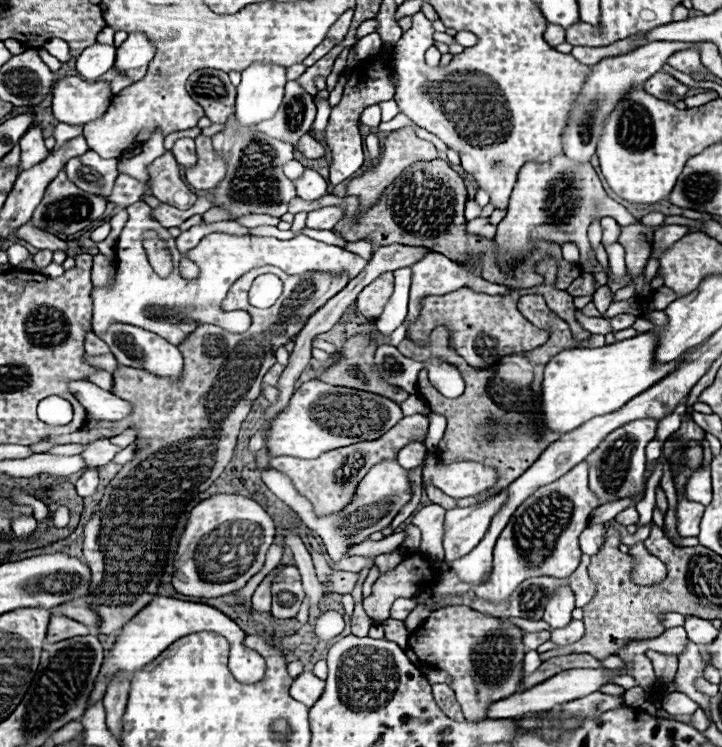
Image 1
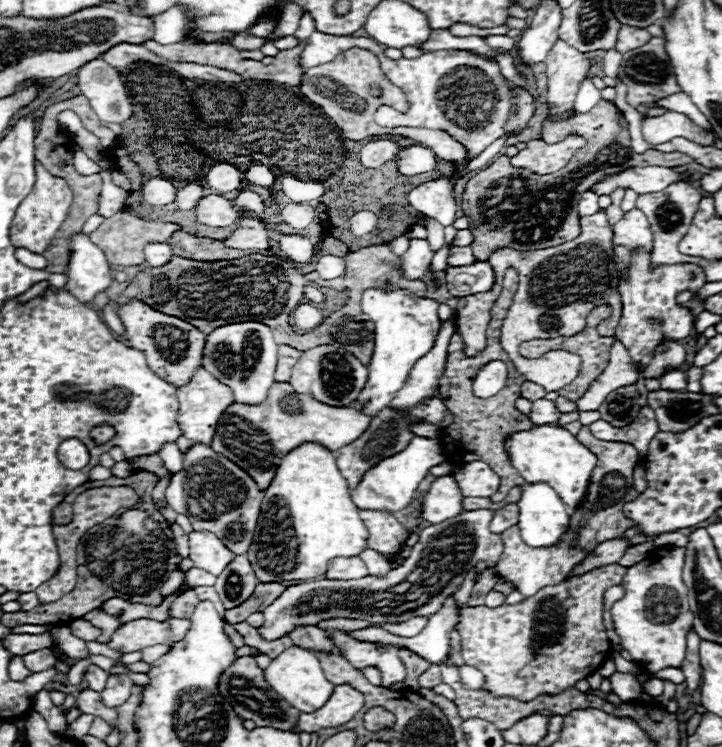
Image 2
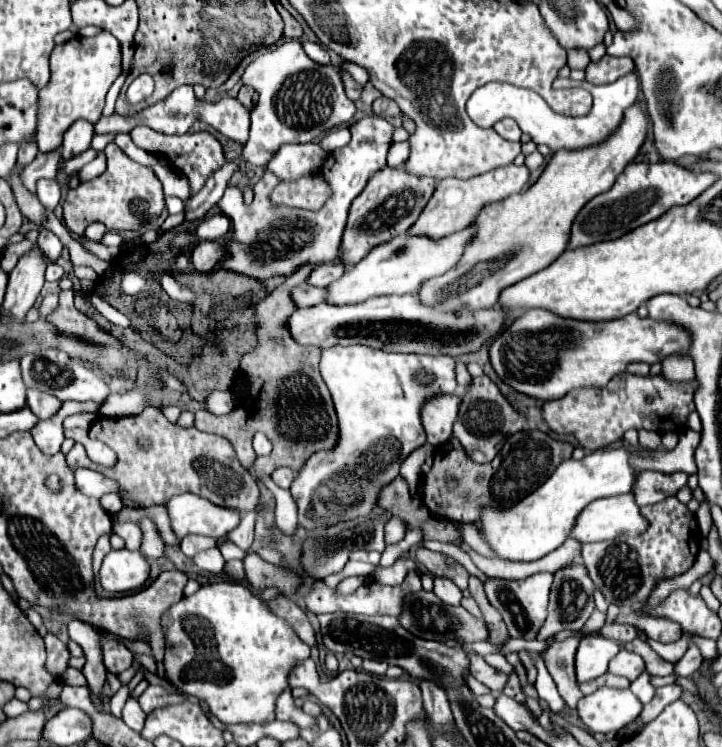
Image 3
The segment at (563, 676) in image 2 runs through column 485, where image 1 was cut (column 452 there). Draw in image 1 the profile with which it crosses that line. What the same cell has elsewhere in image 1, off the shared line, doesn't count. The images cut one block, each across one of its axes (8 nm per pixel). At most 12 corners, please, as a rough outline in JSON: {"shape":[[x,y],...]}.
{"shape":[[468,606],[410,634],[468,722],[518,692],[522,630]]}

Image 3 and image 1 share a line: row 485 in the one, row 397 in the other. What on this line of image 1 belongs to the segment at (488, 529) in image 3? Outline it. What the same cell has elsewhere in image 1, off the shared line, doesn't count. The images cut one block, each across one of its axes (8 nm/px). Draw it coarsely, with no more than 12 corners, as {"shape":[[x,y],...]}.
{"shape":[[658,336],[554,356],[544,426],[616,412],[690,354],[656,366]]}

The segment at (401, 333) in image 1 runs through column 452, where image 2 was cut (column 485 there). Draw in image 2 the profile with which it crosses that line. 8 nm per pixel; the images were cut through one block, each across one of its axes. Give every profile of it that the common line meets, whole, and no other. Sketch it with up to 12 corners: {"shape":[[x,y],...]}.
{"shape":[[488,262],[448,268],[452,296],[490,290],[494,270]]}

